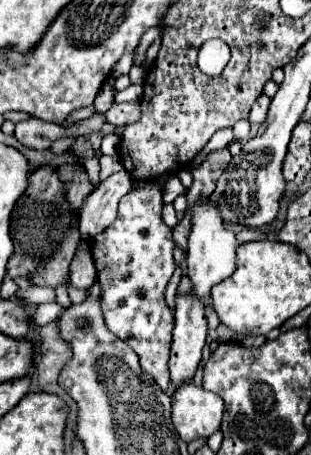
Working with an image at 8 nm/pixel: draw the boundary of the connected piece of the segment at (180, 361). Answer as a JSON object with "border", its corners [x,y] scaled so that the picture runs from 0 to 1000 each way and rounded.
{"border":[[[572,644],[559,684],[559,749],[547,776],[553,855],[624,829],[662,758],[662,727],[662,670],[643,670],[617,644]]]}

